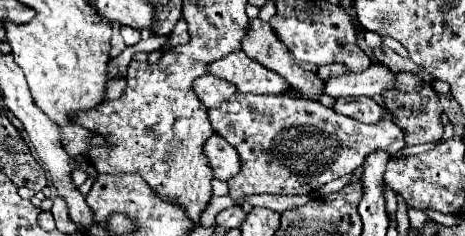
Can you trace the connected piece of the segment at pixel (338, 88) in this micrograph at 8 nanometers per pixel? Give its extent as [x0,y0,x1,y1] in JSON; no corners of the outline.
[325,63,397,97]

